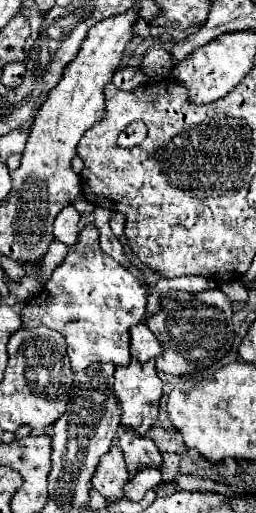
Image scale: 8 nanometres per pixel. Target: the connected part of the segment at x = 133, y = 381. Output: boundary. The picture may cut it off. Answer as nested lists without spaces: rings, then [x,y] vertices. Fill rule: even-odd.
[[[130,361],[126,367],[116,367],[114,373],[114,393],[122,403],[122,425],[134,427],[138,435],[144,435],[158,417],[158,401],[162,397],[162,381],[158,377],[154,361]]]

